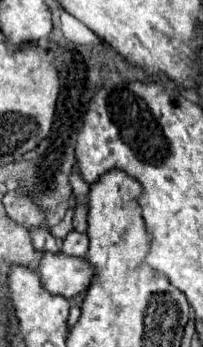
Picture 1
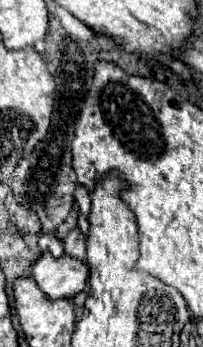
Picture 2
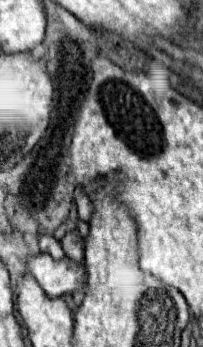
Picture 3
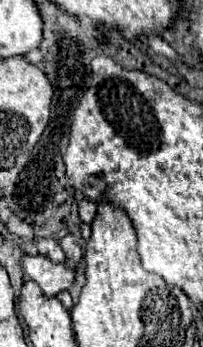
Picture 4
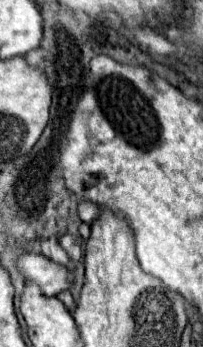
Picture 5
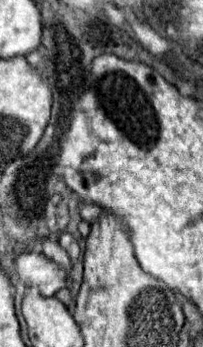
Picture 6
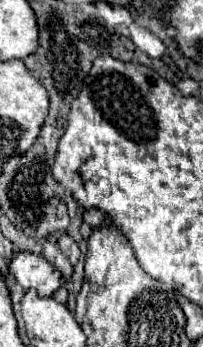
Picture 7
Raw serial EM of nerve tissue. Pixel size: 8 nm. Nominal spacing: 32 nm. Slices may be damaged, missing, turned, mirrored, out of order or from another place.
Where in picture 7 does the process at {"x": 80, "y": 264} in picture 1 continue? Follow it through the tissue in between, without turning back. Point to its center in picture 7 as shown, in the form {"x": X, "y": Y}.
{"x": 31, "y": 271}

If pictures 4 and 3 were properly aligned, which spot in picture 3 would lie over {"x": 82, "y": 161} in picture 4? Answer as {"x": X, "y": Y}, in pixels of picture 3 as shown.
{"x": 83, "y": 161}

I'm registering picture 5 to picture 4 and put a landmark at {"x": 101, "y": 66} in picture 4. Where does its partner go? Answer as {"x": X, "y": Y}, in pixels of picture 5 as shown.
{"x": 100, "y": 65}

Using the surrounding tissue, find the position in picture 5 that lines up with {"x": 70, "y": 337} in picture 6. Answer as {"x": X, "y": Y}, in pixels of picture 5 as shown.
{"x": 71, "y": 338}

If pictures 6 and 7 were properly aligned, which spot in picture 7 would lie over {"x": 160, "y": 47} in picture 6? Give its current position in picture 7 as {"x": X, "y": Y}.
{"x": 160, "y": 49}

